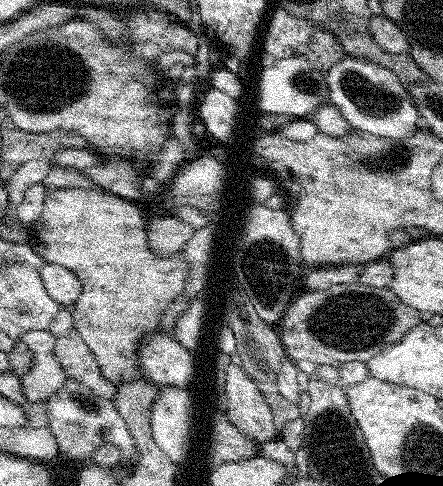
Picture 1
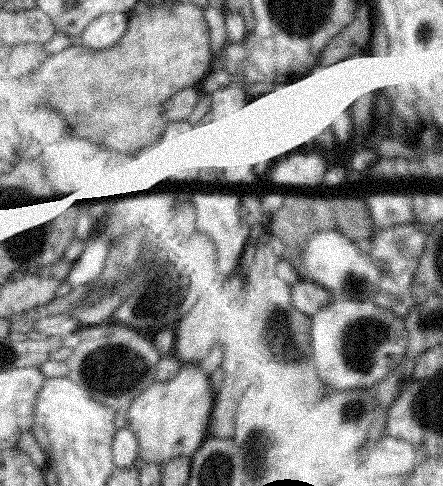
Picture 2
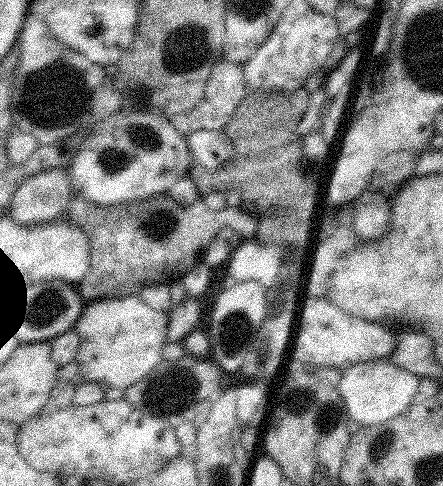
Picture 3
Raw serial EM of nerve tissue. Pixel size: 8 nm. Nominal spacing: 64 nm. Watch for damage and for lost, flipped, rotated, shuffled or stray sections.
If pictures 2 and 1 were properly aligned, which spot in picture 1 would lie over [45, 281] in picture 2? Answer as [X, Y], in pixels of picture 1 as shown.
[227, 377]

